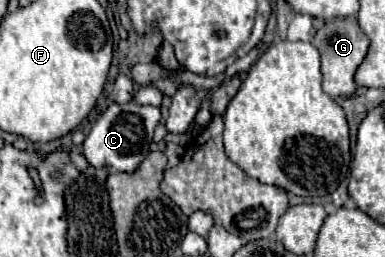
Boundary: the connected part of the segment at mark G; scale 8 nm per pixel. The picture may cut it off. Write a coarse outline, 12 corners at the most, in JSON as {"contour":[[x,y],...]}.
{"contour":[[357,17],[325,21],[321,53],[323,91],[349,97],[369,49]]}

